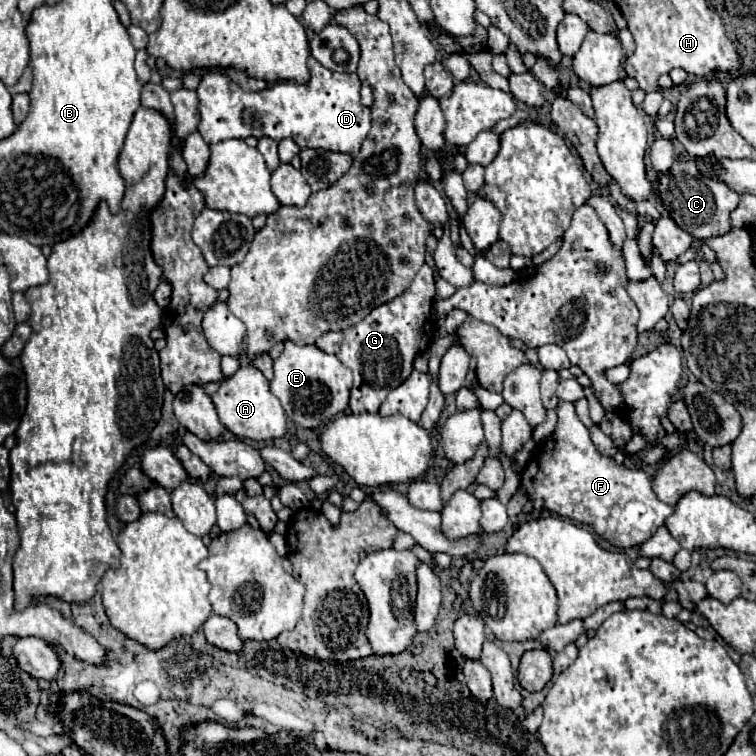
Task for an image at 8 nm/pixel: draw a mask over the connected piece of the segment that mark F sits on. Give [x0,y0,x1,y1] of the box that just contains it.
[520,402,674,548]

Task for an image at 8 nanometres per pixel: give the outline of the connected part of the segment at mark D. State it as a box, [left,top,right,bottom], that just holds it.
[198,56,372,156]

